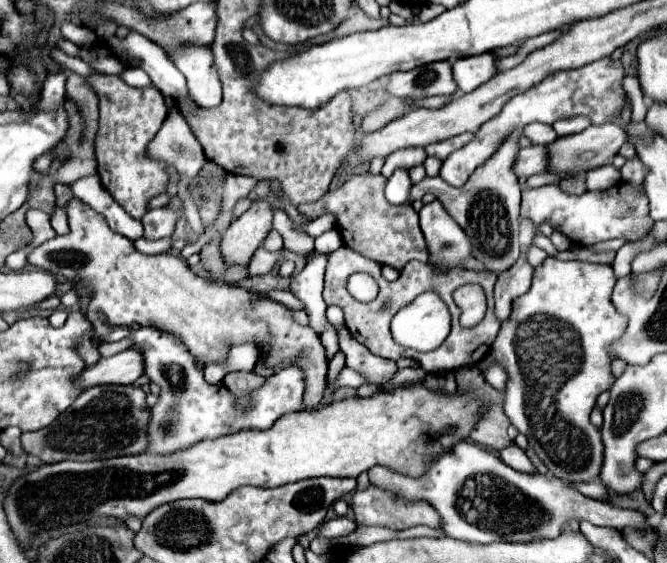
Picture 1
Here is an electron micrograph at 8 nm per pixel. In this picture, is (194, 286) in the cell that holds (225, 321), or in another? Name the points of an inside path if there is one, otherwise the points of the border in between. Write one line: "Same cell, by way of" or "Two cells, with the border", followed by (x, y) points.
Same cell, by way of (216, 316)

